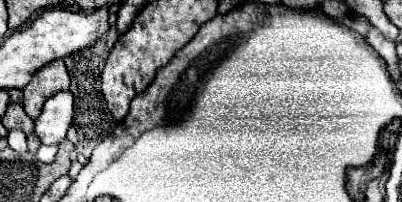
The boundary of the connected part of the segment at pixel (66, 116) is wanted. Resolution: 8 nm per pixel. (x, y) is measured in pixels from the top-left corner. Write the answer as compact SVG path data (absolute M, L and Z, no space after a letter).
M59 91L43 105L39 119L35 119L35 135L43 145L59 145L73 121L73 95Z

